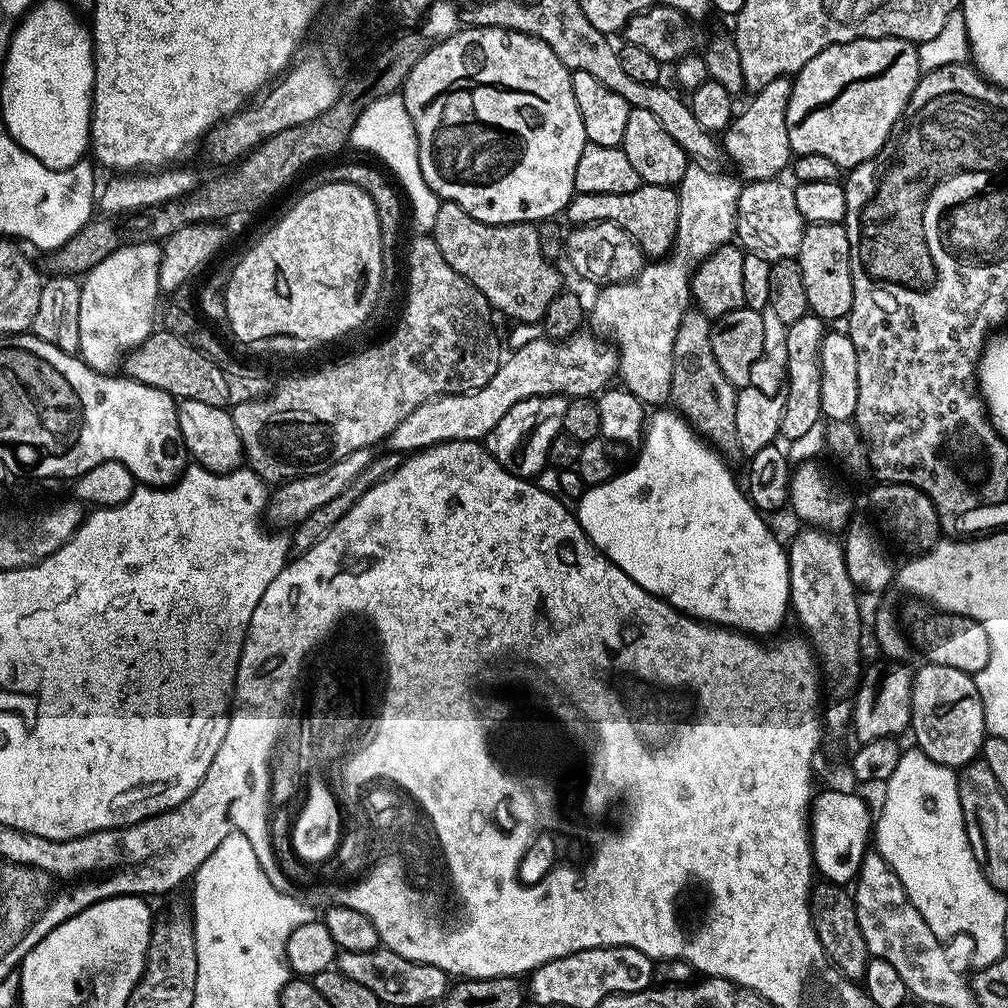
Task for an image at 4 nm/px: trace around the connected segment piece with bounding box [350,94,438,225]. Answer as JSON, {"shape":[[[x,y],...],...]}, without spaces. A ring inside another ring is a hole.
{"shape":[[[393,94],[370,101],[354,122],[350,144],[353,149],[361,148],[362,151],[377,156],[372,158],[379,161],[391,173],[395,183],[402,189],[410,208],[412,203],[417,222],[427,225],[438,207],[438,197],[434,194],[434,190],[430,190],[430,186],[426,186],[426,178],[422,178],[414,122],[406,110],[403,95]]]}

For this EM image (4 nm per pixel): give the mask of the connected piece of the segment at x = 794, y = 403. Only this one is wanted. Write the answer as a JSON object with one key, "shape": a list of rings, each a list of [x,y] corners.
{"shape":[[[811,314],[798,318],[798,322],[788,325],[787,357],[788,379],[783,393],[784,409],[780,419],[780,436],[785,441],[800,438],[809,432],[814,423],[822,420],[822,338],[826,331],[825,321]]]}

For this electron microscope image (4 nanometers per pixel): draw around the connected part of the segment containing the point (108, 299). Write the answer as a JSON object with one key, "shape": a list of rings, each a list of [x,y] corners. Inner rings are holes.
{"shape":[[[159,243],[154,244],[123,244],[114,250],[98,266],[94,266],[83,277],[78,302],[78,342],[79,357],[85,360],[95,372],[115,373],[122,361],[132,349],[139,346],[154,331],[152,315],[156,312],[156,296],[161,295],[158,282],[158,266],[160,265]]]}

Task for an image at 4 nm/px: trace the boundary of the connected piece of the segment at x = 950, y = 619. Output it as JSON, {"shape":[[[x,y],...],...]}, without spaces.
{"shape":[[[908,602],[904,608],[904,620],[908,623],[906,636],[911,647],[916,648],[924,655],[923,659],[929,664],[938,666],[951,666],[953,670],[962,670],[969,674],[975,674],[990,662],[990,637],[986,629],[974,618],[933,610],[924,602]]]}

